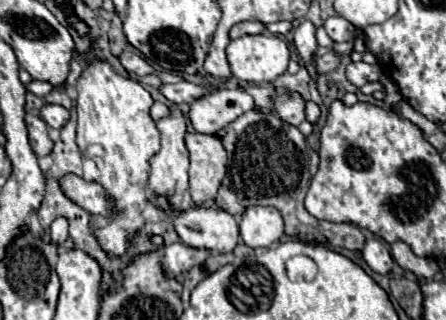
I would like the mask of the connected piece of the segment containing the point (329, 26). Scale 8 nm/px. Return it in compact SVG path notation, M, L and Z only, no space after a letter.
M332 16L332 18L328 18L328 20L324 22L324 28L326 28L328 36L330 36L332 40L336 40L336 42L340 42L340 40L350 40L350 38L356 38L356 36L358 36L356 28L354 28L348 20L344 20L342 16Z

